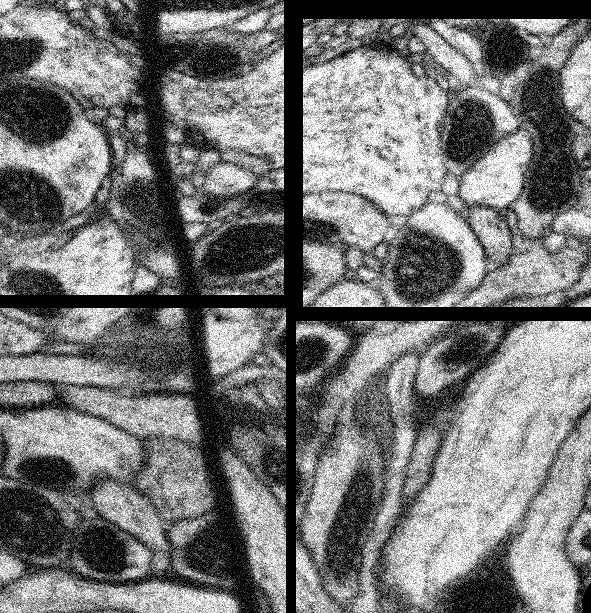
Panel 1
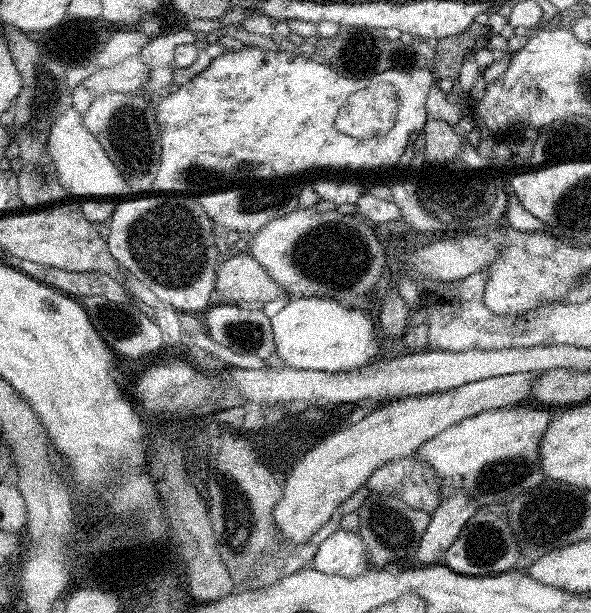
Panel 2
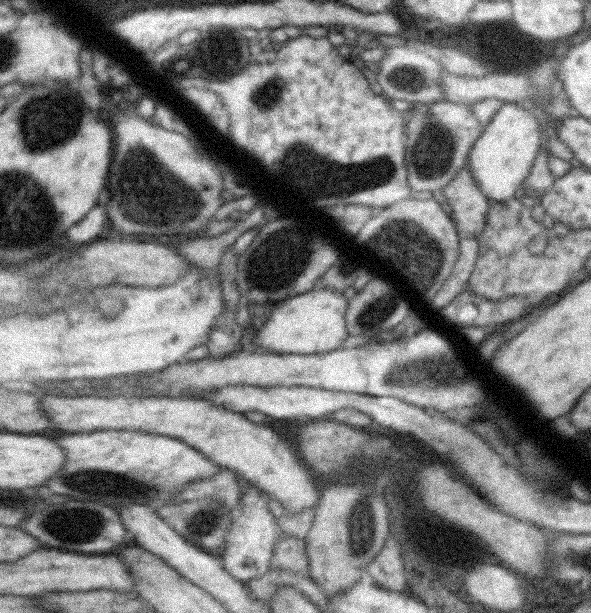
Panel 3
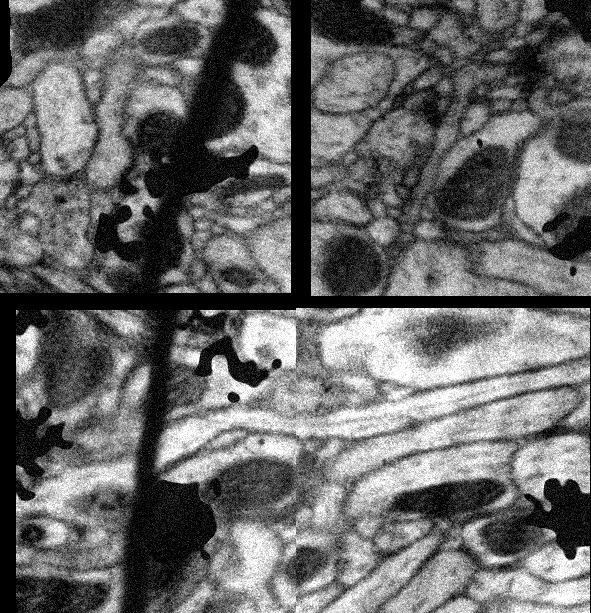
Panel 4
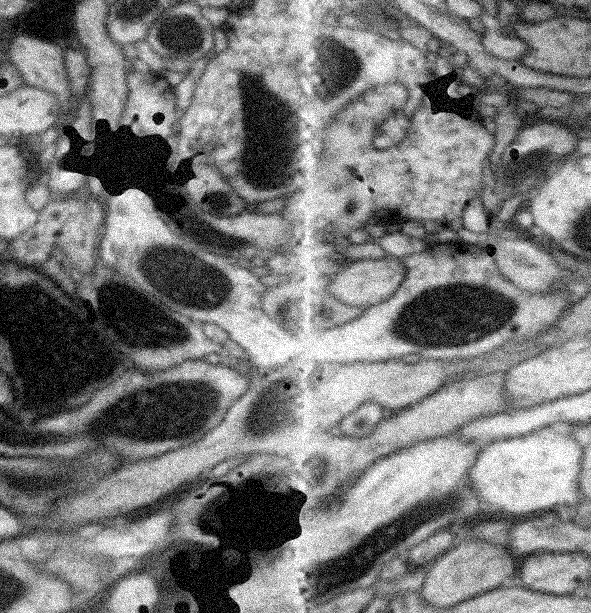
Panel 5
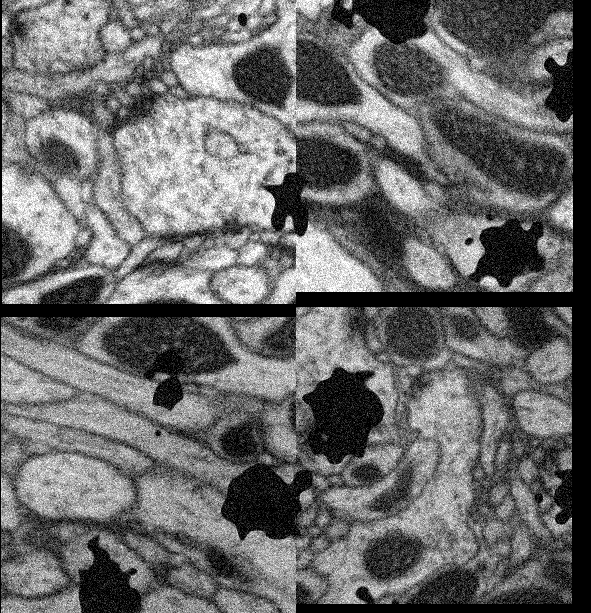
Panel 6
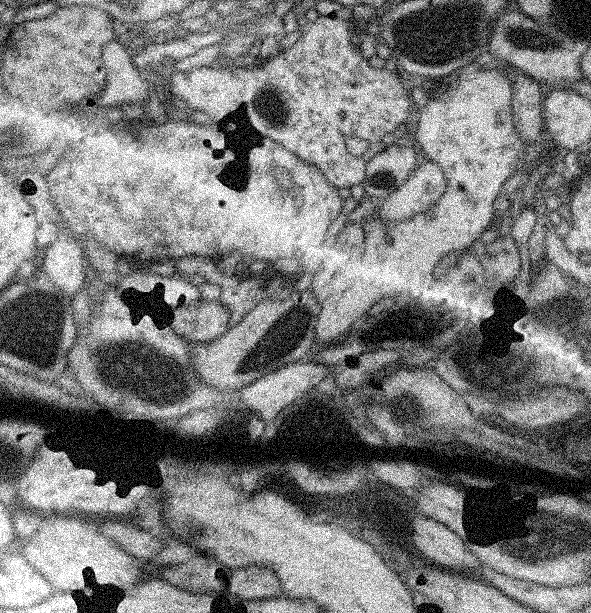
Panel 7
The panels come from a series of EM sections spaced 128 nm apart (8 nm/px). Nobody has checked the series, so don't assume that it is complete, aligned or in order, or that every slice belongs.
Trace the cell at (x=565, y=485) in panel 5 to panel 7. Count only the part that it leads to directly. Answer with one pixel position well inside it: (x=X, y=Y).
(x=69, y=473)

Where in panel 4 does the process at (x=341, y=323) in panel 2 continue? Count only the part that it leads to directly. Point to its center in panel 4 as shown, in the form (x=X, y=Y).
(x=265, y=342)

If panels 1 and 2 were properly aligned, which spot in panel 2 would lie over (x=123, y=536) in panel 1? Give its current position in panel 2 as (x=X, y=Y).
(x=464, y=528)

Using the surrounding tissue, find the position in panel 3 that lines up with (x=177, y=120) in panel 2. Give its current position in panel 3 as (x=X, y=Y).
(x=384, y=121)

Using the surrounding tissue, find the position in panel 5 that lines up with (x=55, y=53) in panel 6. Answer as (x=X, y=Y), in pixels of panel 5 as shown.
(x=562, y=74)

